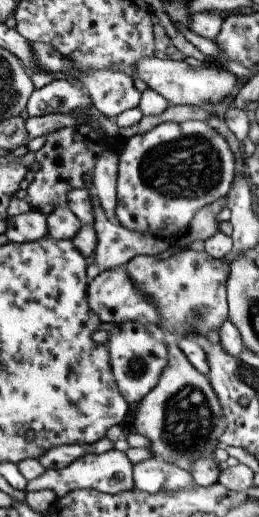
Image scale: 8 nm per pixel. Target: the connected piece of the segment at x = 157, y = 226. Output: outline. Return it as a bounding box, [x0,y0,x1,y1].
[115,121,235,246]

